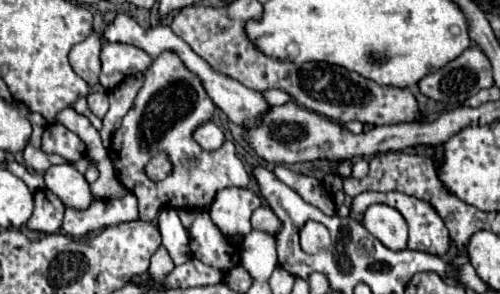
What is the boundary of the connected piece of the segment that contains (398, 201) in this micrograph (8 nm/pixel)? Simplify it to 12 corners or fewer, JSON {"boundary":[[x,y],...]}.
{"boundary":[[398,191],[363,192],[352,212],[378,202],[410,226],[408,248],[444,254],[448,230],[428,202]]}

